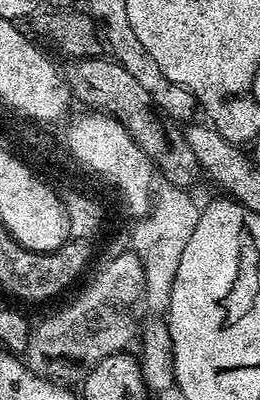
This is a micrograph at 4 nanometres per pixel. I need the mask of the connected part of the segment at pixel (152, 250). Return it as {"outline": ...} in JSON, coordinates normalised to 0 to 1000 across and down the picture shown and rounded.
{"outline":[[[642,468],[612,488],[604,528],[558,563],[527,563],[500,603],[508,625],[531,638],[558,680],[554,760],[588,778],[585,785],[631,785],[662,738],[662,708],[677,695],[681,665],[696,658],[700,630],[727,608],[727,588],[758,568],[769,515],[742,510],[738,485],[700,488],[696,480]]]}

